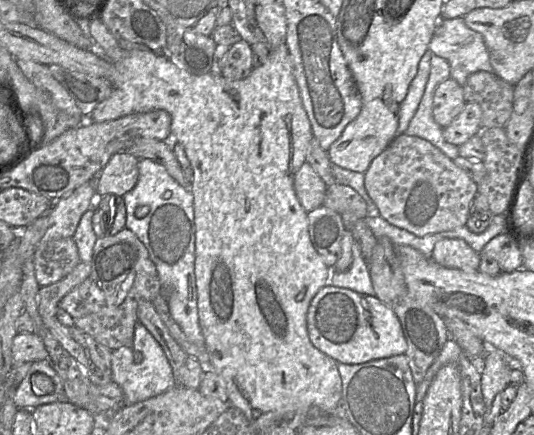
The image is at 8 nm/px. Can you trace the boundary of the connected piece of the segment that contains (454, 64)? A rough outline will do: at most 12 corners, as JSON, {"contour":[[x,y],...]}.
{"contour":[[440,18],[428,50],[462,87],[493,73],[483,36],[463,18]]}

